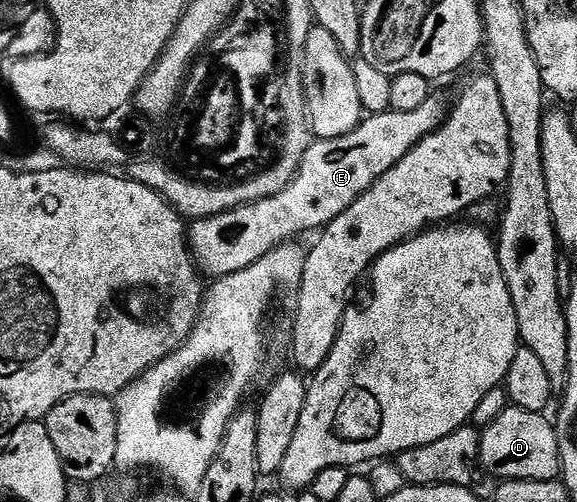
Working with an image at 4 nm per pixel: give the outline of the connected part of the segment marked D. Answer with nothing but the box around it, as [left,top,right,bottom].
[478,406,561,482]

